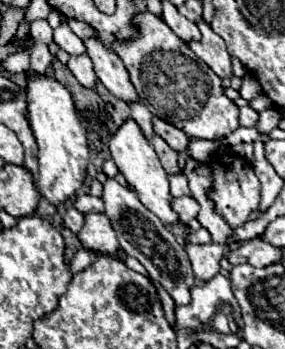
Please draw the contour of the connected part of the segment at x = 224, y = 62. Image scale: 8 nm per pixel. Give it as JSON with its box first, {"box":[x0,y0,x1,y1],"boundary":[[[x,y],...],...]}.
{"box":[188,22,232,80],"boundary":[[[198,22],[198,28],[202,32],[202,40],[200,42],[190,42],[188,46],[192,48],[192,52],[202,58],[222,80],[232,78],[232,64],[230,64],[230,54],[226,52],[224,40],[204,22]]]}

